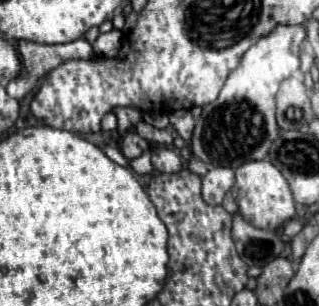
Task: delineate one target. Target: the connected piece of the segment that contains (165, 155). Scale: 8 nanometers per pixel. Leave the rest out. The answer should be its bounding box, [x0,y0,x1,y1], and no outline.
[151,147,183,173]

